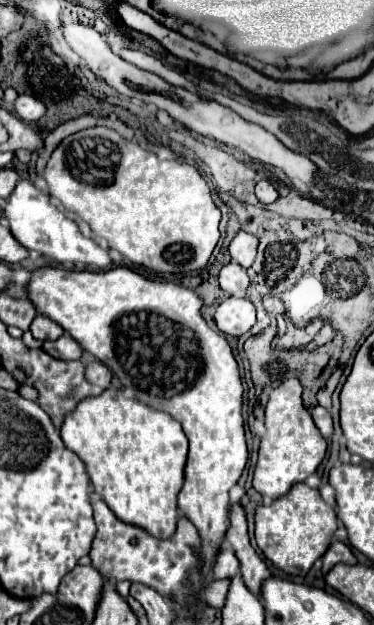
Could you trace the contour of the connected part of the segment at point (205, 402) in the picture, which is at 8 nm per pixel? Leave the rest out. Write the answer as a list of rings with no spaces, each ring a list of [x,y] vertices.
[[[44,266],[44,268],[38,268],[38,270],[32,270],[30,272],[30,280],[26,284],[26,294],[28,294],[28,300],[32,302],[32,306],[36,308],[38,314],[42,316],[48,316],[50,320],[58,322],[68,334],[72,334],[72,338],[82,346],[82,350],[94,354],[102,364],[106,364],[116,376],[118,380],[122,382],[122,386],[130,388],[134,392],[134,396],[148,404],[150,408],[154,410],[160,410],[160,412],[166,412],[170,414],[172,418],[176,418],[182,428],[184,428],[184,434],[190,442],[190,452],[188,452],[188,460],[186,460],[186,470],[184,470],[184,486],[178,494],[178,510],[198,528],[198,534],[200,534],[200,546],[196,548],[196,558],[200,558],[204,570],[212,570],[212,564],[216,560],[216,550],[220,550],[222,542],[224,542],[224,536],[226,536],[226,530],[228,530],[228,514],[230,514],[230,498],[228,498],[228,492],[230,488],[238,482],[238,478],[242,476],[242,470],[248,462],[248,450],[246,450],[246,438],[244,438],[244,420],[242,420],[242,382],[240,382],[240,372],[238,372],[238,364],[234,360],[234,354],[232,354],[232,348],[230,344],[226,342],[224,334],[218,334],[214,332],[206,320],[200,316],[200,306],[202,306],[202,300],[188,288],[184,286],[178,286],[174,282],[152,282],[152,280],[146,280],[144,276],[140,276],[138,272],[130,270],[130,268],[112,268],[108,272],[70,272],[70,270],[62,270],[62,268],[50,268],[50,266]]]

